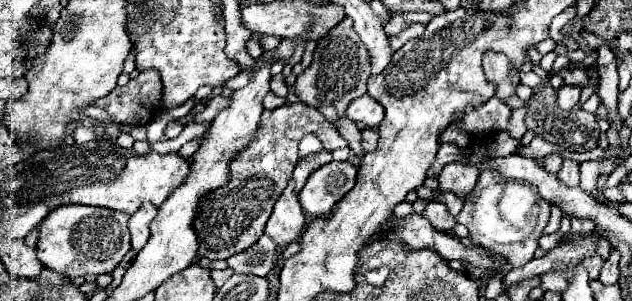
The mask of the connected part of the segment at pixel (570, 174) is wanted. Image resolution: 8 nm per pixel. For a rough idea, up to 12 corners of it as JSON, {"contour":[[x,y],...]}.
{"contour":[[565,158],[557,172],[561,182],[579,184],[579,162]]}

